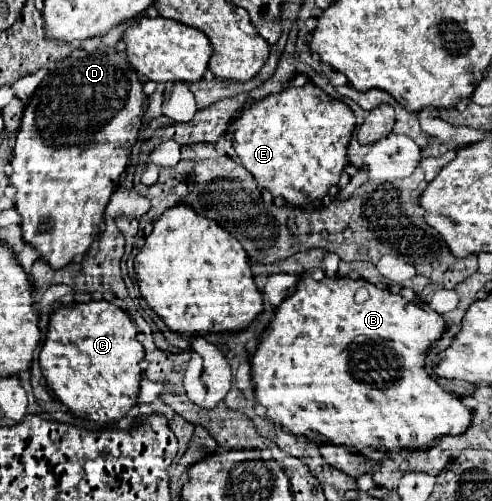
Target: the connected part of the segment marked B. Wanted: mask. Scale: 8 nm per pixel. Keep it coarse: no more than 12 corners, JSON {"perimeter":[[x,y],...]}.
{"perimeter":[[304,273],[252,361],[270,421],[430,449],[472,411],[424,369],[446,329]]}

